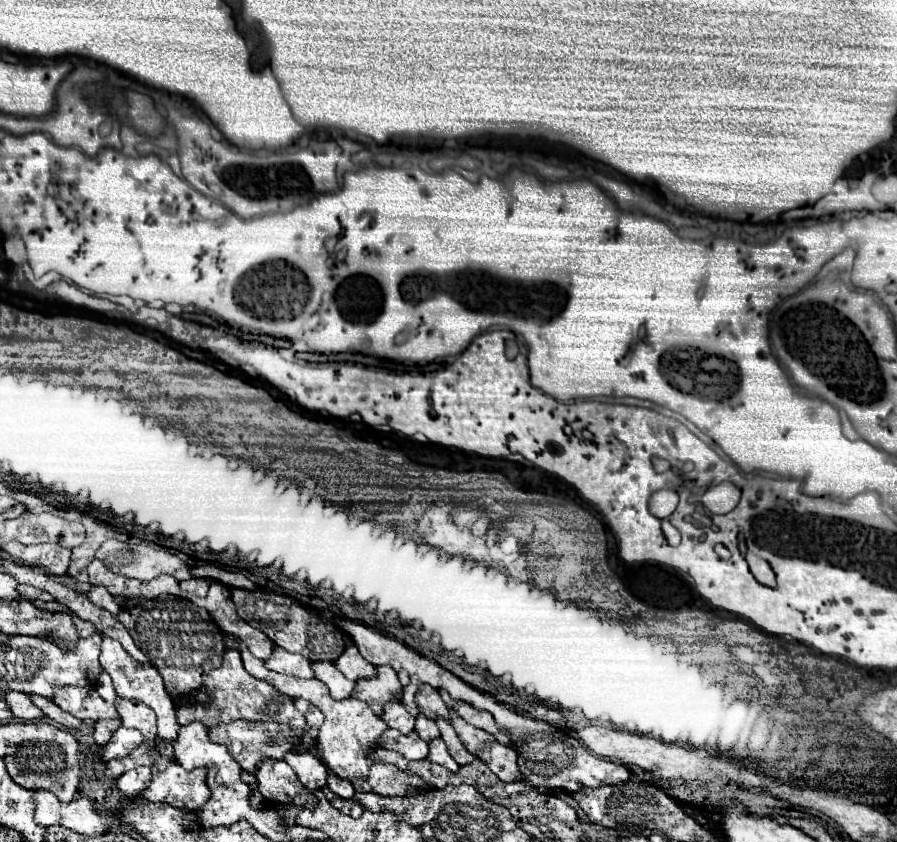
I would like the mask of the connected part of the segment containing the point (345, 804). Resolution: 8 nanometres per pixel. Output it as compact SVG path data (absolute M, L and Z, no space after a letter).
M324 787L322 789L324 791L324 795L326 795L326 799L338 809L338 811L342 811L342 813L346 813L346 815L350 815L350 817L360 817L362 815L362 807L354 801L354 799L342 799L342 797L334 797L334 793L328 789L328 787Z

